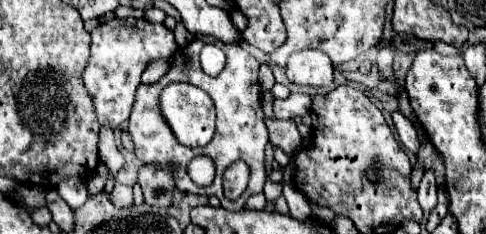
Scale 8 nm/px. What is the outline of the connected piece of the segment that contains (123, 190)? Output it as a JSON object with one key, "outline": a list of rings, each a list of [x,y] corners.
{"outline":[[[116,183],[112,193],[108,193],[110,201],[116,205],[116,207],[132,207],[134,199],[132,199],[132,187],[130,185],[120,185]]]}

